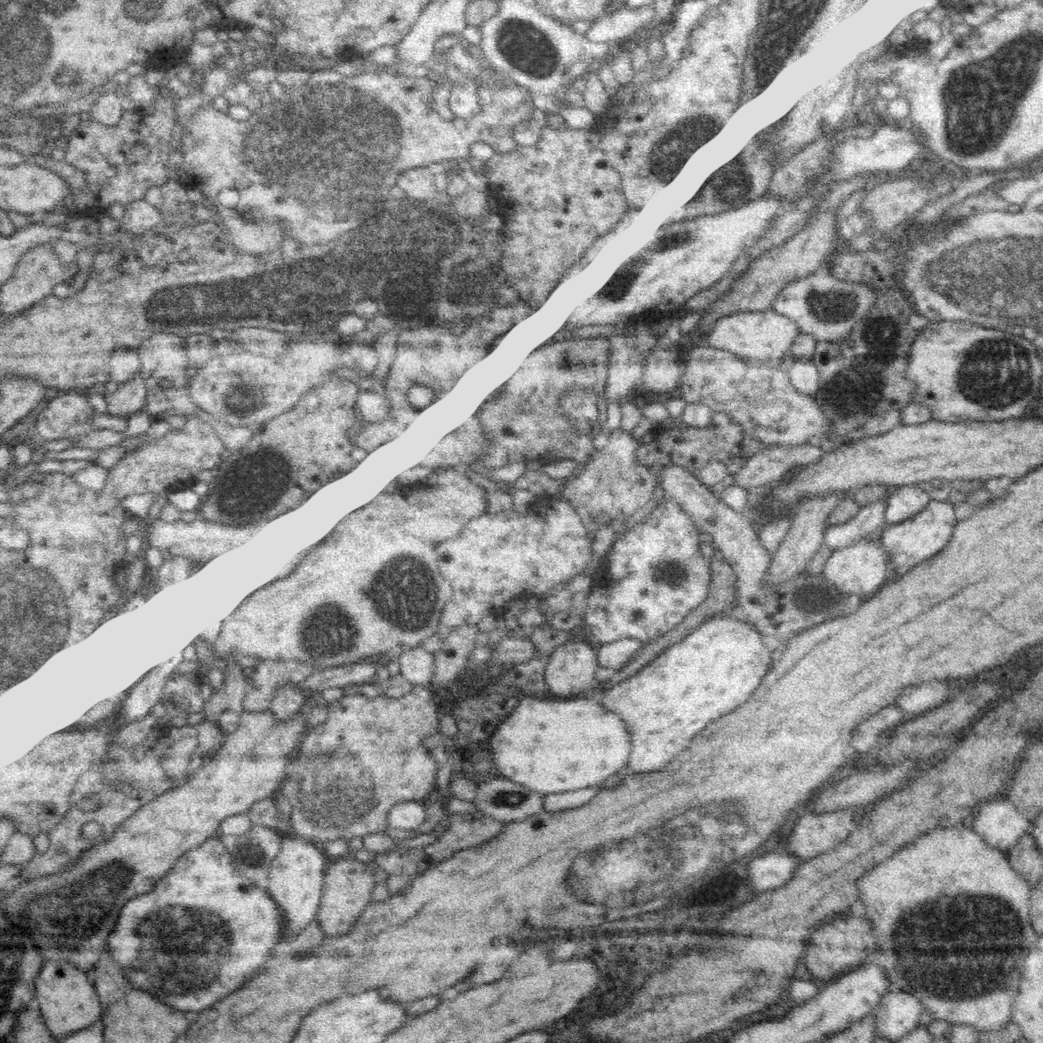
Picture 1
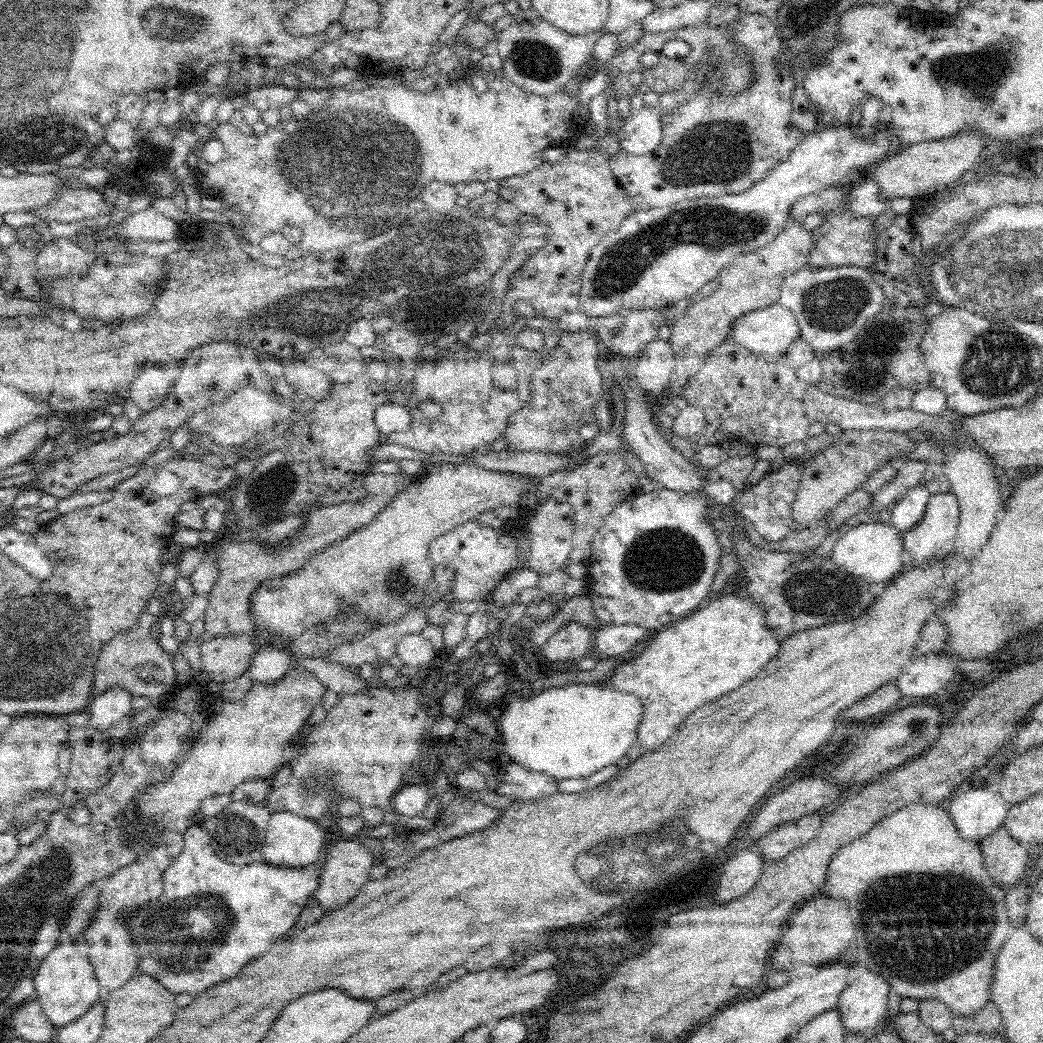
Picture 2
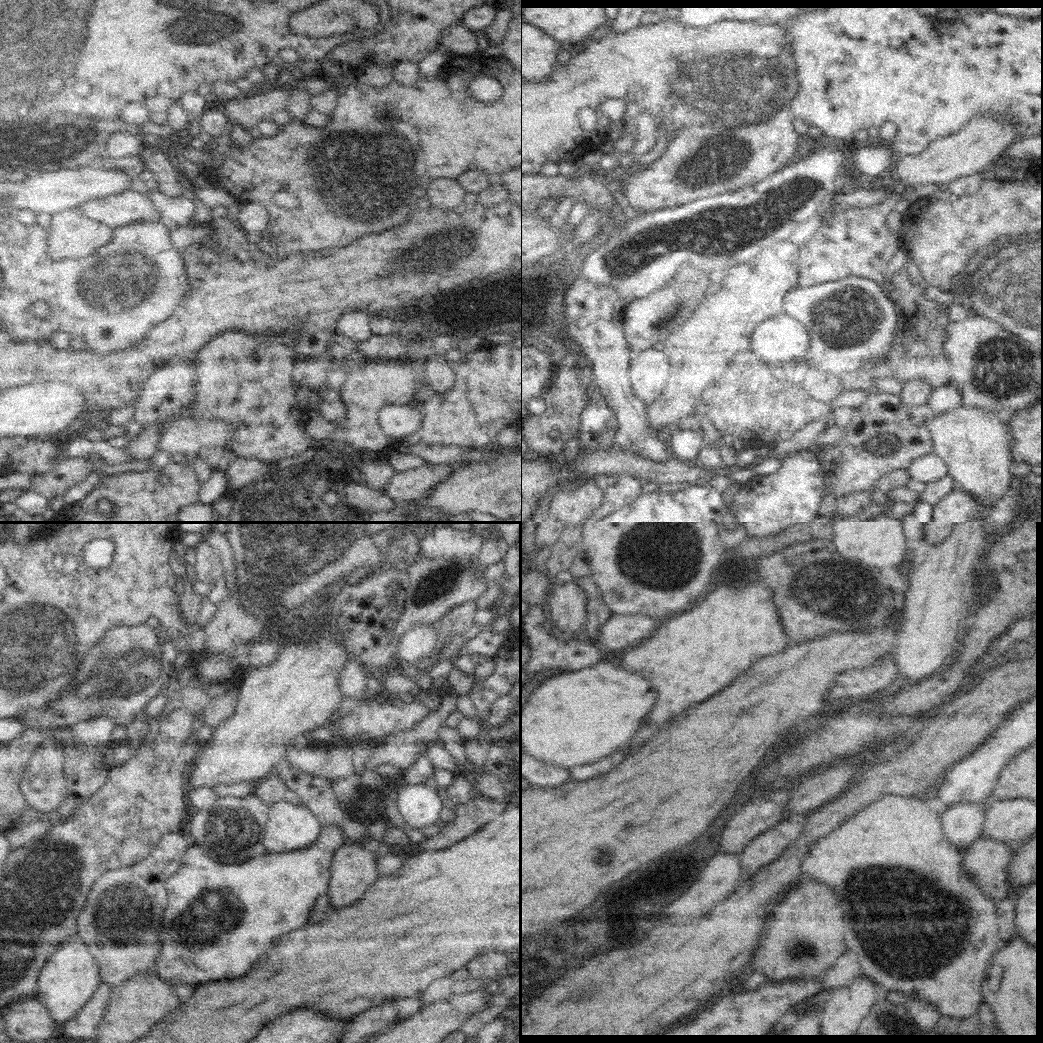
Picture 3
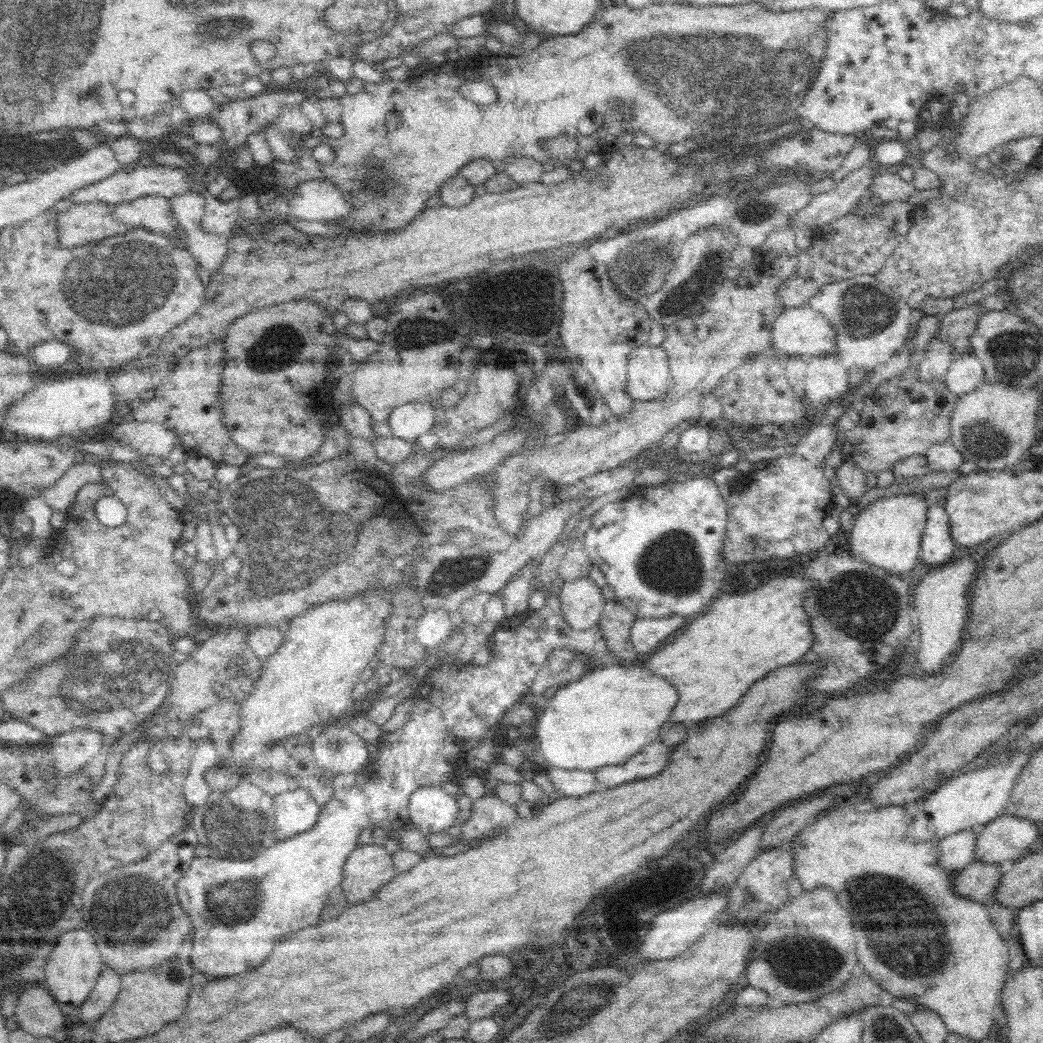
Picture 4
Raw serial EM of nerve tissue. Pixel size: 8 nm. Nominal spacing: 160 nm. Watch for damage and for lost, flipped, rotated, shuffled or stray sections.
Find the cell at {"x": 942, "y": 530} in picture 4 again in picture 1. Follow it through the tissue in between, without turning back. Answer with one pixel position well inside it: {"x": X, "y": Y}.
{"x": 904, "y": 504}

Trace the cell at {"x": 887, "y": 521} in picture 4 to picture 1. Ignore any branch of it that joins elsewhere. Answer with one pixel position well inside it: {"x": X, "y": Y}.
{"x": 861, "y": 568}

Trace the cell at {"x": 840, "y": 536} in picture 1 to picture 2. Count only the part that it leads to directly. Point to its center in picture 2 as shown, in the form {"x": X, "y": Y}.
{"x": 909, "y": 472}

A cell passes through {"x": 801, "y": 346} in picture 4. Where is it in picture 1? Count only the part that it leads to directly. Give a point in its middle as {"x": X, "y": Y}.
{"x": 760, "y": 336}

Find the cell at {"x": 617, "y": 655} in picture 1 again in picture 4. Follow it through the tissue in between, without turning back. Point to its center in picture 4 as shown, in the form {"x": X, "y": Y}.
{"x": 646, "y": 634}

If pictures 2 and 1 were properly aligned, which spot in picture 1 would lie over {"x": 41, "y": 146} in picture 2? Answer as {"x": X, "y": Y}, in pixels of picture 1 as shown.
{"x": 32, "y": 135}

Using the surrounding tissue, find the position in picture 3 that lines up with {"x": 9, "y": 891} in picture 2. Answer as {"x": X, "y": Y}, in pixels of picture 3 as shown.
{"x": 6, "y": 893}

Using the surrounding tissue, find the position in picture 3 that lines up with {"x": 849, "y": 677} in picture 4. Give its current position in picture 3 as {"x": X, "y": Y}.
{"x": 841, "y": 669}

